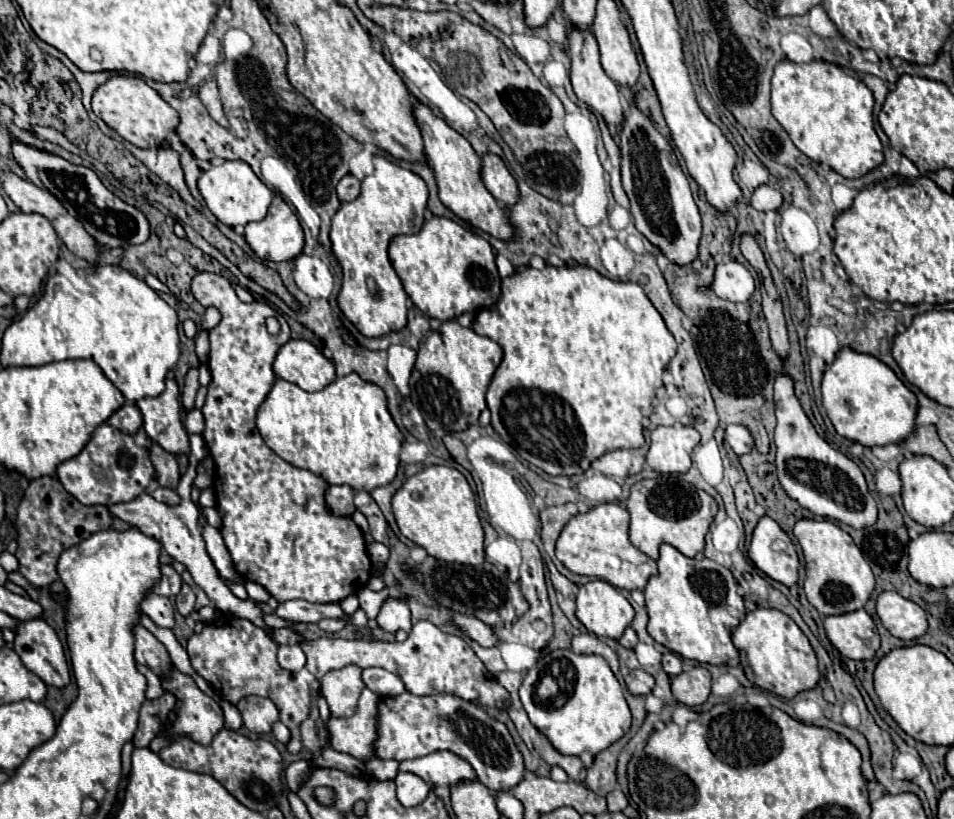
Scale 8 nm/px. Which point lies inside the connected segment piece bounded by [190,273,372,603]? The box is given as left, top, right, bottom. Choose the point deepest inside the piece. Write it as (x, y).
(277, 527)

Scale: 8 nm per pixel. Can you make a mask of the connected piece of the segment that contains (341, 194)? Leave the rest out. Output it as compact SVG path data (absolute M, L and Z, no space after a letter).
M346 175L340 183L338 183L338 199L344 201L354 201L360 195L360 179L356 179L354 175Z

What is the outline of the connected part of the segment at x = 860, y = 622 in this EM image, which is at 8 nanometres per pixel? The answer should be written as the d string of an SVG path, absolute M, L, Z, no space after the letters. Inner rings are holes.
M864 611L828 615L824 629L832 645L850 659L872 659L880 647L880 637L874 619Z

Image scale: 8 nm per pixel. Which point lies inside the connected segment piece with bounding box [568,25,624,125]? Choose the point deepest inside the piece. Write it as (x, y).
(591, 84)

